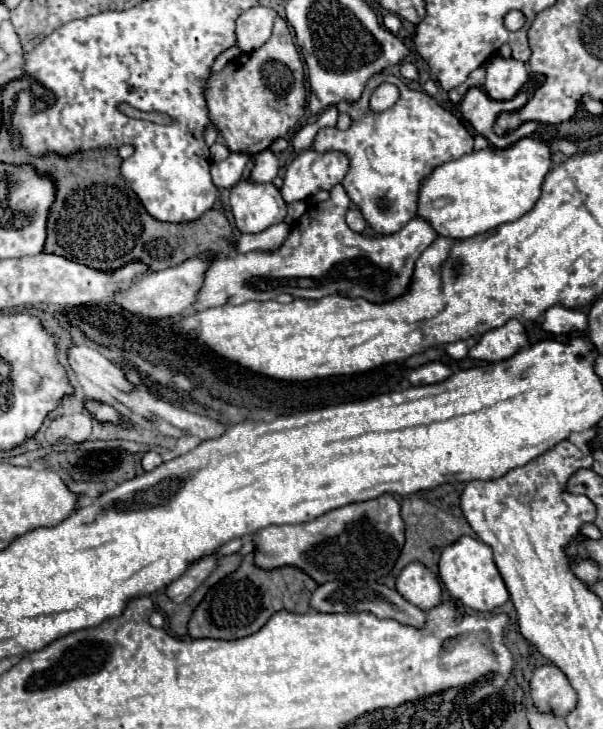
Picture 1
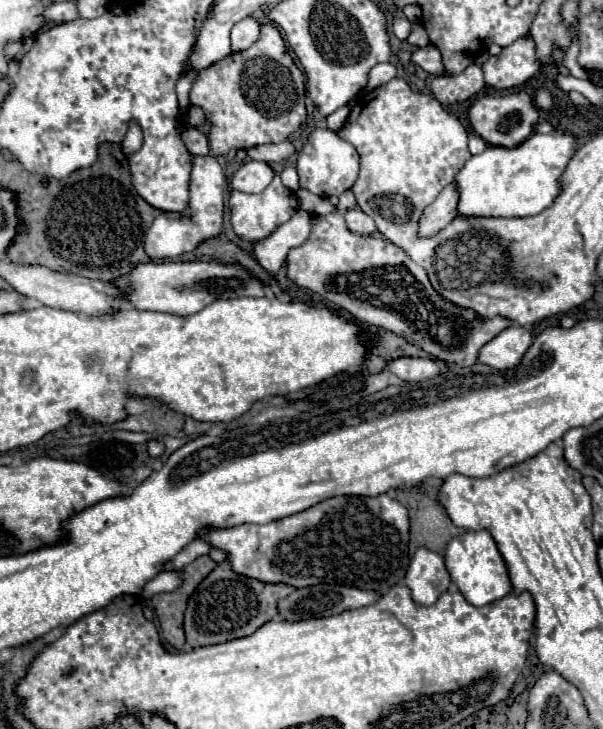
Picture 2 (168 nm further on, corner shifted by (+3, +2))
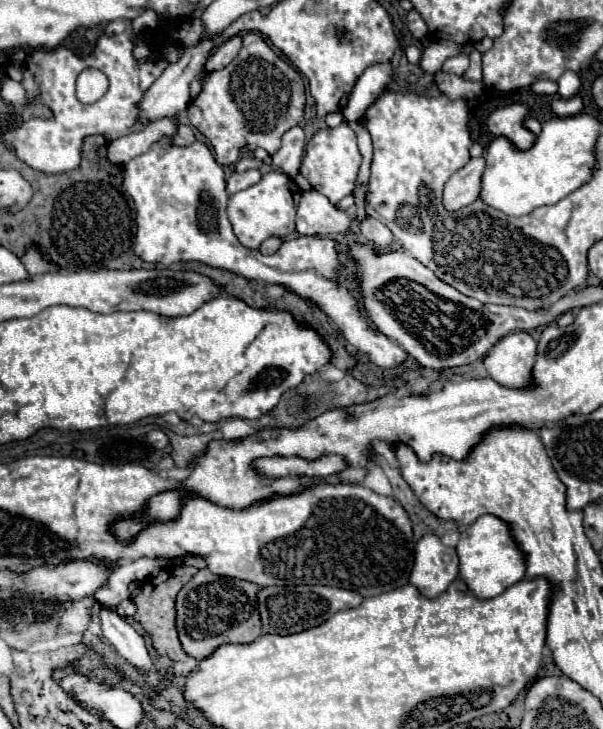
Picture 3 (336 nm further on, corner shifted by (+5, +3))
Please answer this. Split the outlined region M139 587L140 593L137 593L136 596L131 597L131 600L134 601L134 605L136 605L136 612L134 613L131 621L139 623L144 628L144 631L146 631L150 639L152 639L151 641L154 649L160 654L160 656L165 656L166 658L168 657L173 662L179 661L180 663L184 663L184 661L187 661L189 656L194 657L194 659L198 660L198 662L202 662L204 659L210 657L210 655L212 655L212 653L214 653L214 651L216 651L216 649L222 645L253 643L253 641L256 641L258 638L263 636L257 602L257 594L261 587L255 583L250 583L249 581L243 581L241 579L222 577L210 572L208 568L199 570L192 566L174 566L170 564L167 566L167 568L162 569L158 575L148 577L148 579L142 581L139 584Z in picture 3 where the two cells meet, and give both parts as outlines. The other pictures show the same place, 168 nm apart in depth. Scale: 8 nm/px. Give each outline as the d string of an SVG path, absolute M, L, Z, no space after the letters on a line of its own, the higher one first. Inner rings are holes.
M170 564L167 568L162 569L158 575L148 577L148 579L142 581L139 584L140 593L131 597L134 605L136 605L136 612L131 621L139 623L144 628L144 631L146 631L150 639L152 639L154 649L160 656L168 657L173 662L179 661L180 663L184 663L184 661L187 661L189 658L184 649L182 649L175 625L175 599L180 589L182 589L198 571L199 569L196 567L174 566Z
M208 568L200 569L175 599L175 625L187 655L202 662L222 645L253 643L261 638L263 632L257 602L260 588L249 581L216 575Z

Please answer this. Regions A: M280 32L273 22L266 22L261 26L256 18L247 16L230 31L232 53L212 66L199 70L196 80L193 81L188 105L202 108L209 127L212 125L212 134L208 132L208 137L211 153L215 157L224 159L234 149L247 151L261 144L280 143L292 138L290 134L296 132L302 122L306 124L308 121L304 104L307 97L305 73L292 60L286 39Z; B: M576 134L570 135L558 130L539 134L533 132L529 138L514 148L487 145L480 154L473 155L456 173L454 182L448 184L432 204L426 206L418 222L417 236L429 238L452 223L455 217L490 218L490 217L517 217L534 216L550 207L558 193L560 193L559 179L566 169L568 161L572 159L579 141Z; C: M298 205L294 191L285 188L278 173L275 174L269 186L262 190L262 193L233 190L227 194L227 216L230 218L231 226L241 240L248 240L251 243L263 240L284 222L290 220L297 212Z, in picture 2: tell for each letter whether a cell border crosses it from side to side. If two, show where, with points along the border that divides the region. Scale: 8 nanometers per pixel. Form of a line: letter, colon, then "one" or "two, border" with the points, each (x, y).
A: two, border (261, 26), (256, 41), (246, 49), (232, 53)
B: two, border (453, 182), (457, 192), (455, 206), (455, 214), (457, 216)
C: one

